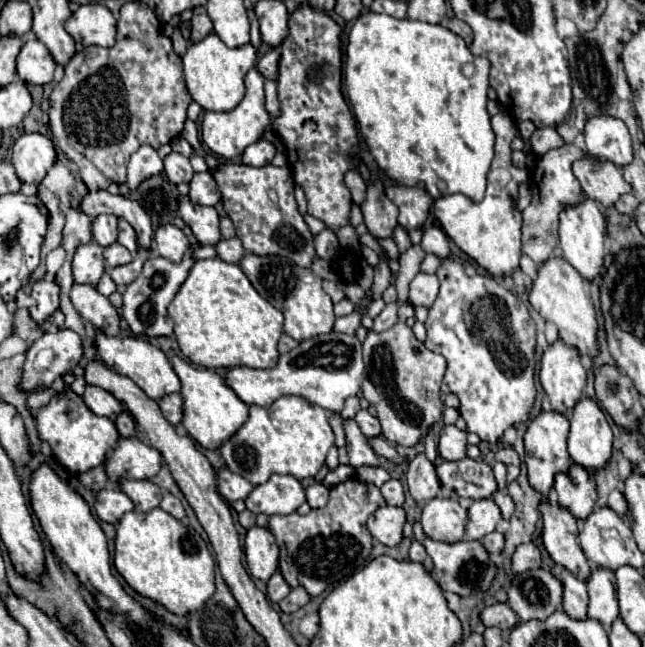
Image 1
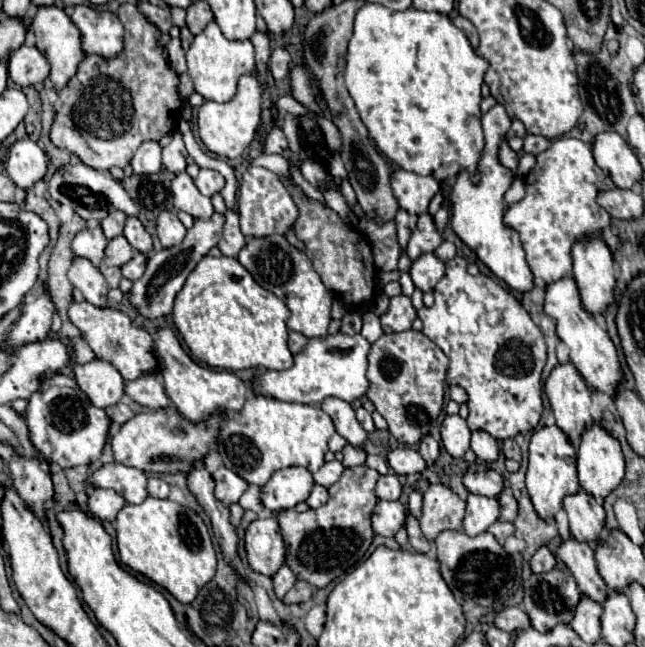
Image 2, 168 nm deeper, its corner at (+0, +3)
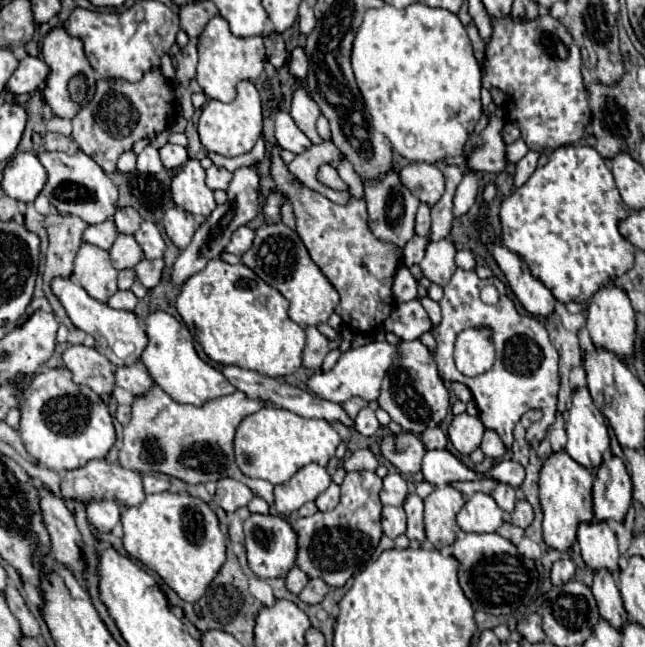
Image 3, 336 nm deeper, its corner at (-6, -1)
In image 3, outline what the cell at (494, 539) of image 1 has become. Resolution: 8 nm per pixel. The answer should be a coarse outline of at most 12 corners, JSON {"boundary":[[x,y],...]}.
{"boundary":[[504,522],[498,534],[518,544],[524,536],[524,530]]}

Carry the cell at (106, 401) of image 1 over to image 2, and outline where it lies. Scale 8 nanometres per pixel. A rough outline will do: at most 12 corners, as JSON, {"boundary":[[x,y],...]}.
{"boundary":[[106,360],[74,364],[82,392],[98,408],[124,396],[120,372]]}

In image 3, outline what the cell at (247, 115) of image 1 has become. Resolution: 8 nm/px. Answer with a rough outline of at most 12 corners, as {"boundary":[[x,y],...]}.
{"boundary":[[238,84],[234,102],[210,100],[198,120],[200,142],[230,158],[262,134],[256,86]]}

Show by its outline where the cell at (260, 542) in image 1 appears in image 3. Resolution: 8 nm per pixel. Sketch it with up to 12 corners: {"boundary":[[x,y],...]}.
{"boundary":[[280,516],[244,522],[248,566],[284,578],[296,560],[296,534]]}

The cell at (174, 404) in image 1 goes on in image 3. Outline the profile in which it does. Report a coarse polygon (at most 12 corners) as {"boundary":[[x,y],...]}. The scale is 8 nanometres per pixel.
{"boundary":[[142,362],[116,368],[118,386],[134,398],[144,396],[154,380]]}

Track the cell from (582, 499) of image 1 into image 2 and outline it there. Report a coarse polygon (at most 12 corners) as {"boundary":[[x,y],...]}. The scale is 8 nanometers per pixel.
{"boundary":[[580,490],[564,498],[570,532],[598,544],[606,524],[602,502]]}

